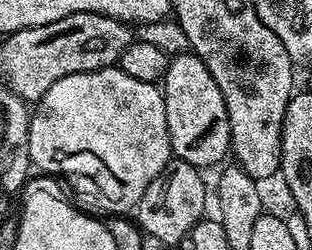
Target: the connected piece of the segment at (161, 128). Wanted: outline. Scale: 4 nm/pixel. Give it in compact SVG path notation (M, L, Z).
M117 65L55 81L32 108L29 157L36 170L90 179L106 199L107 212L132 212L147 193L147 185L174 158L160 86L135 81Z

